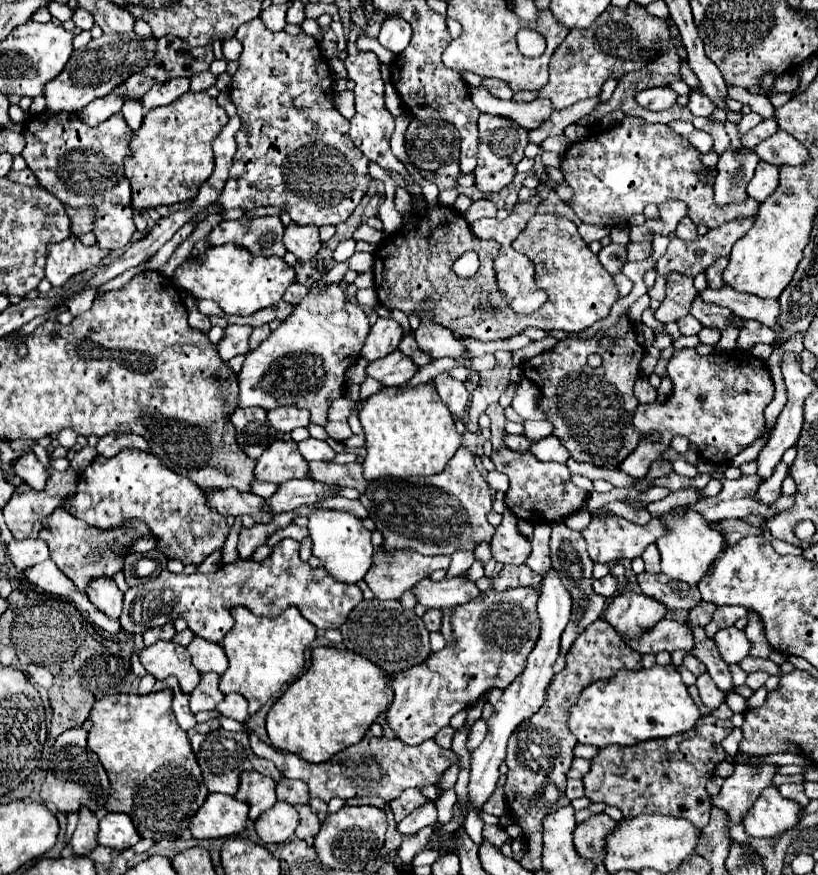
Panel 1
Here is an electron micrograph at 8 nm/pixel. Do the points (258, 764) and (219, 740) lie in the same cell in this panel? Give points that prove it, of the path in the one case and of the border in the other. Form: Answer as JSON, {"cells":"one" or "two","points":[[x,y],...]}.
{"cells":"one","points":[[232,750]]}

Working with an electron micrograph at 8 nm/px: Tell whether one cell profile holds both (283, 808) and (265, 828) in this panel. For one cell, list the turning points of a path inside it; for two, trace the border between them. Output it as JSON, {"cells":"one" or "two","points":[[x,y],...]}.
{"cells":"one","points":[[272,820]]}

